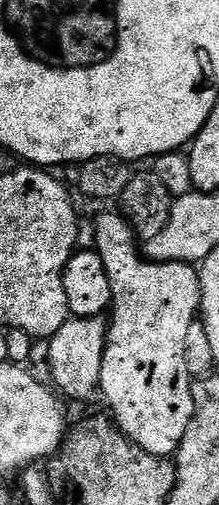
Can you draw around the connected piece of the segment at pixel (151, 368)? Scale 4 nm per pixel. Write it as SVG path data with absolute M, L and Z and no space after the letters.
M121 213L102 214L93 219L94 250L103 261L111 282L112 313L108 318L106 347L100 372L100 394L110 405L109 413L119 430L144 452L170 458L177 455L178 446L194 419L194 401L190 387L192 379L184 364L184 340L188 328L199 317L202 304L202 279L199 271L188 262L151 262L140 249L139 239Z

